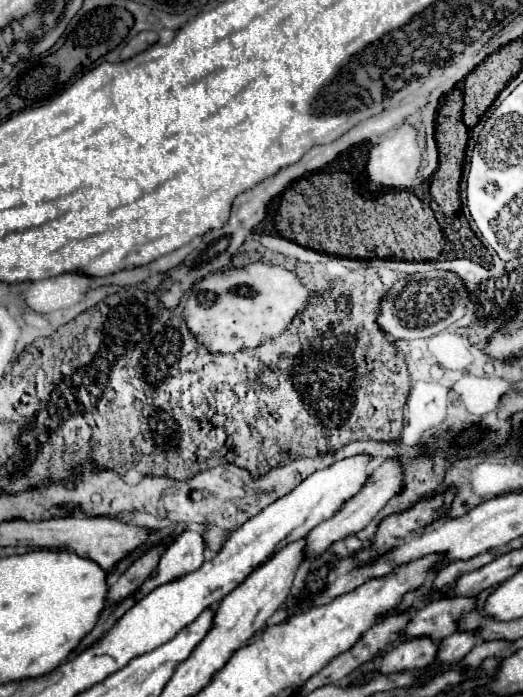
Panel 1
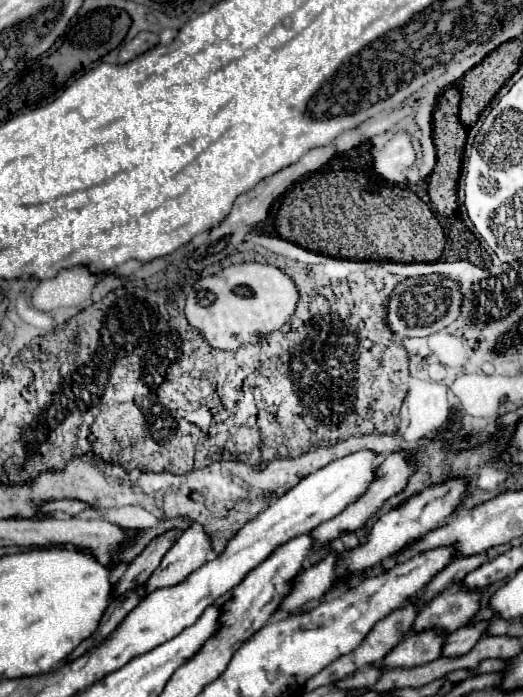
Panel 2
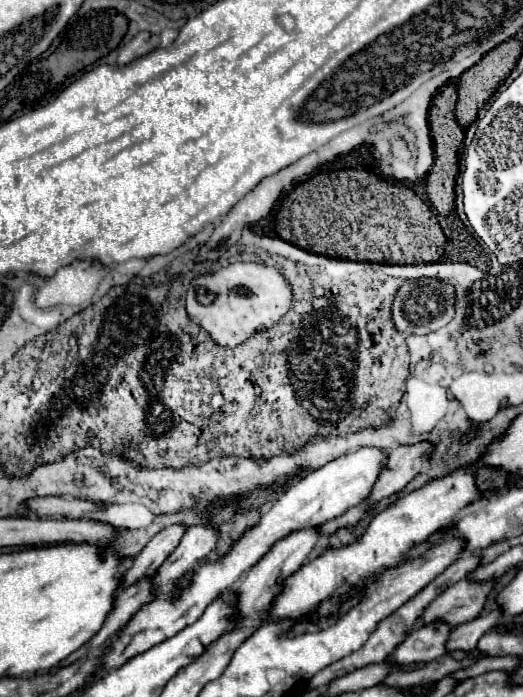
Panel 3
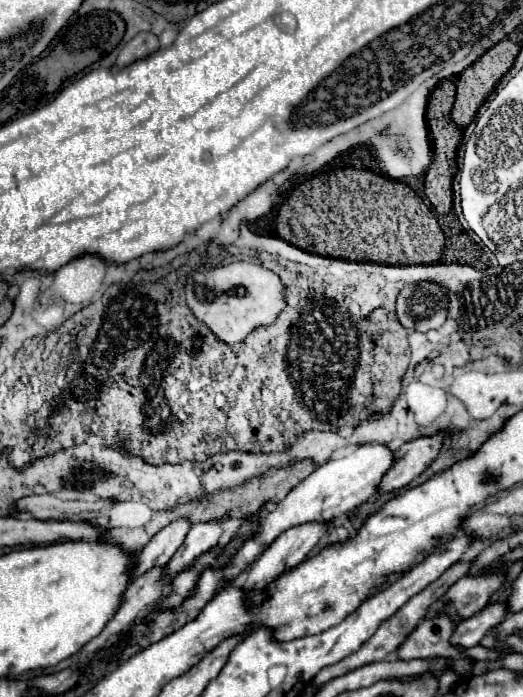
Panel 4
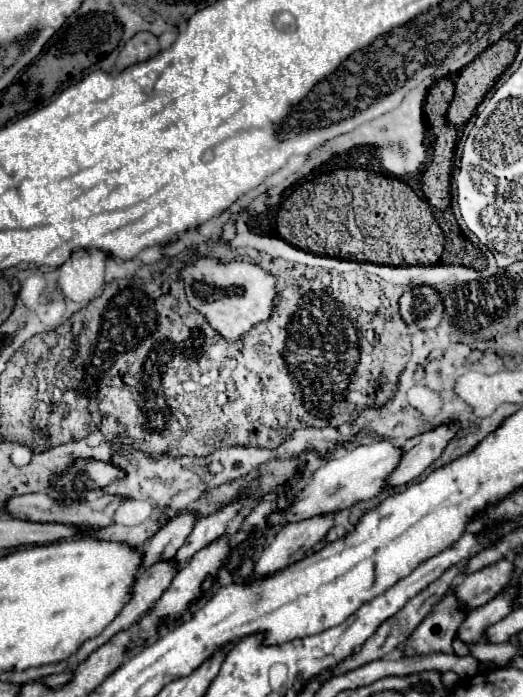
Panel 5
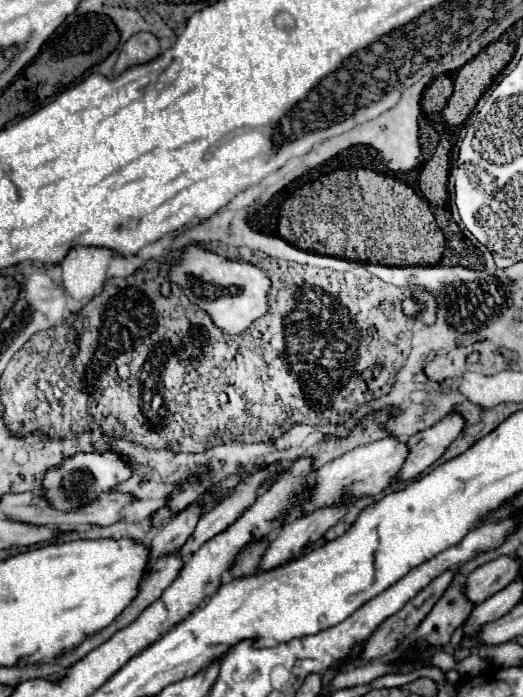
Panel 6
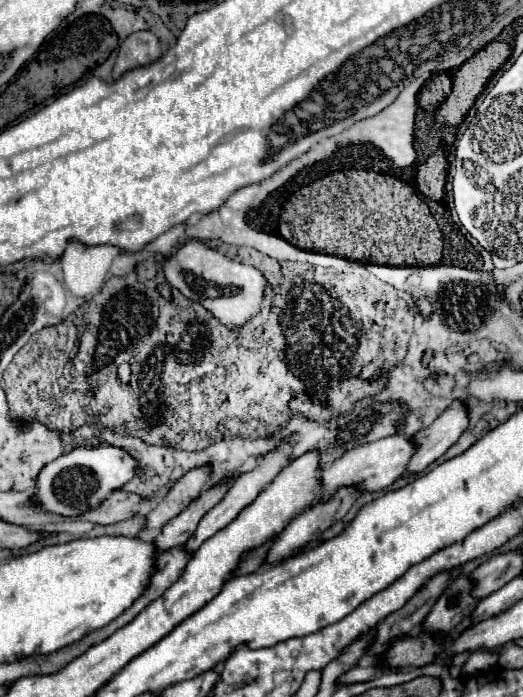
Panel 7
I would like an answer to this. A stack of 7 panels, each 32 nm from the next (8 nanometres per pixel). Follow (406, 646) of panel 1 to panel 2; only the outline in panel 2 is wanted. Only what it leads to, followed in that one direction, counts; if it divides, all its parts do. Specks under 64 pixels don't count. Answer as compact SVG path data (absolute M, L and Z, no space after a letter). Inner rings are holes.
M420 632L420 634L408 634L404 642L396 644L386 658L380 662L382 670L394 670L394 668L416 668L424 666L440 656L440 648L444 642L442 632Z

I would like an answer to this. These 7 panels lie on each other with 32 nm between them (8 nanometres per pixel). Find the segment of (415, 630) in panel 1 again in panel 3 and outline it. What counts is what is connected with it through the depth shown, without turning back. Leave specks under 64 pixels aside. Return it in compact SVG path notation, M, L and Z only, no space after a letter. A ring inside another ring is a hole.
M460 580L428 604L428 608L420 616L420 622L444 622L454 630L456 626L470 622L480 614L492 586L492 580L488 584L472 584L470 580Z

